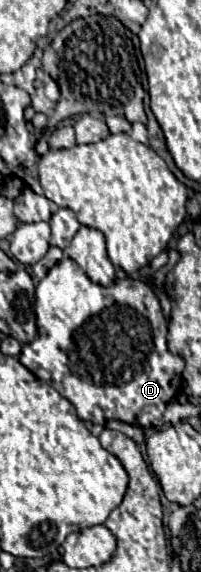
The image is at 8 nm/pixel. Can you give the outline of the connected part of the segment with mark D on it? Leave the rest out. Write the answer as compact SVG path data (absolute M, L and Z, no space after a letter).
M63 258L37 284L35 316L37 338L23 344L19 362L67 398L81 420L101 426L105 426L107 420L119 420L143 430L163 424L167 404L179 394L185 362L167 348L167 322L161 314L159 298L149 284L125 278L111 286L99 286L91 282L71 258Z

